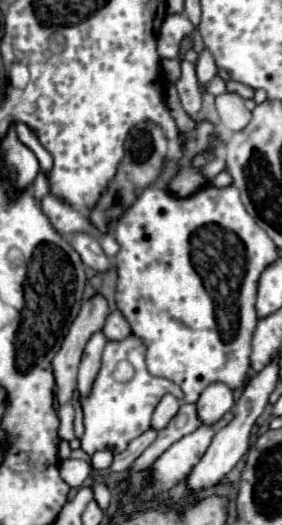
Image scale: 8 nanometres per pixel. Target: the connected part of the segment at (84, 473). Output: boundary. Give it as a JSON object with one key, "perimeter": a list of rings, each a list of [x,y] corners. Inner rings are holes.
{"perimeter":[[[63,460],[61,462],[61,466],[59,466],[59,474],[61,474],[61,478],[69,484],[69,486],[81,486],[83,482],[85,482],[85,478],[89,476],[89,472],[91,472],[91,468],[89,468],[89,464],[87,462],[83,462],[83,460]]]}

